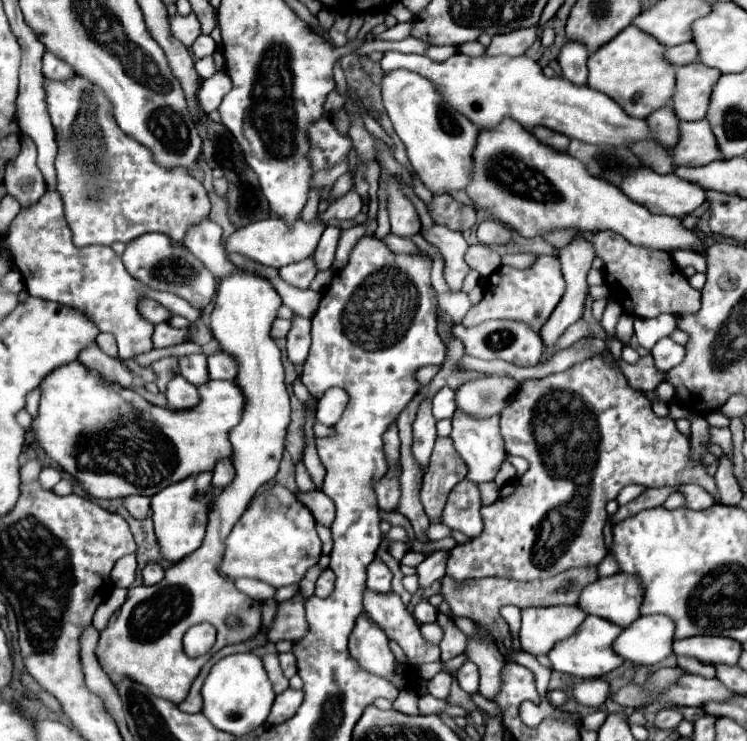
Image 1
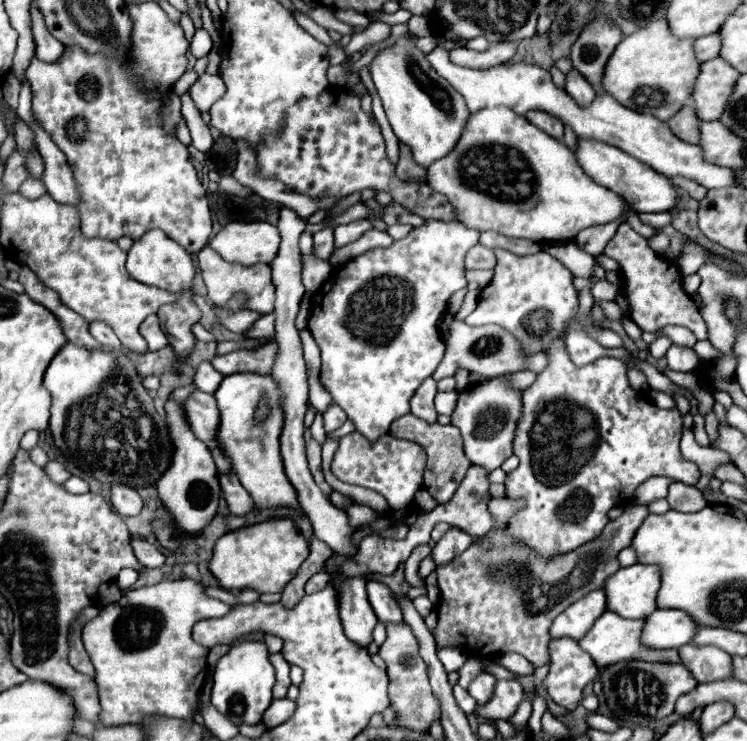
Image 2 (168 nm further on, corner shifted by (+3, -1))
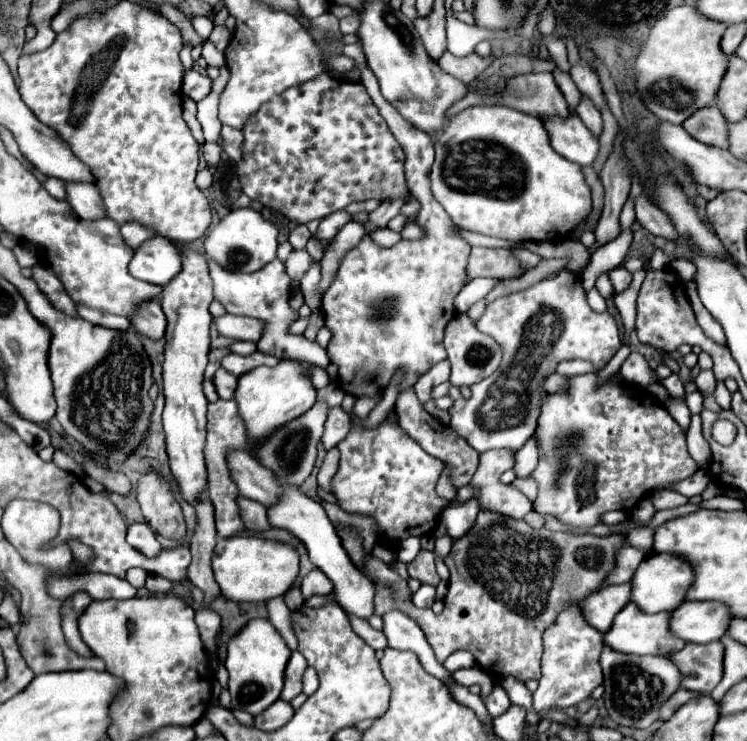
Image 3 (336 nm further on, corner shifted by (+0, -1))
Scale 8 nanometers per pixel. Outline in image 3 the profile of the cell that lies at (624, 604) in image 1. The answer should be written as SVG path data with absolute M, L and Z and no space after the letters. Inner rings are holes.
M647 554L645 560L637 566L631 580L631 602L647 614L655 612L671 612L683 602L683 592L687 592L687 584L691 584L691 566L679 556L667 554Z

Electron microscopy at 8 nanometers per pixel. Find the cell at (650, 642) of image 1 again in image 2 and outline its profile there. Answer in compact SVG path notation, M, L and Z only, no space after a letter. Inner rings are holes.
M656 610L646 618L640 640L650 648L680 648L682 644L692 642L698 628L700 626L688 616L688 612Z

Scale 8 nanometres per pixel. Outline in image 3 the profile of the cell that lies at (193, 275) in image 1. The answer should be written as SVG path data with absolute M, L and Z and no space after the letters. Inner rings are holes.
M153 236L145 240L135 250L135 256L129 264L131 276L159 286L167 286L181 268L183 258L179 248L171 244L171 240L163 240L163 236Z

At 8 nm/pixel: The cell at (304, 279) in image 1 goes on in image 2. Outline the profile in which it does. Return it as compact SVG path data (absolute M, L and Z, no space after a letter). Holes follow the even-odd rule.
M324 228L314 234L314 252L318 258L328 260L330 254L334 252L334 240L332 240L334 228Z

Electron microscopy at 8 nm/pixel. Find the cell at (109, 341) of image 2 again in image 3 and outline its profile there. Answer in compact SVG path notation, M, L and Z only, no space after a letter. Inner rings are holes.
M77 306L77 314L95 324L95 326L101 326L101 328L109 328L109 330L119 330L119 332L127 332L129 328L129 320L125 320L123 316L115 316L115 314L107 314L107 312L101 312L101 310L93 310L93 308L83 308L83 306Z

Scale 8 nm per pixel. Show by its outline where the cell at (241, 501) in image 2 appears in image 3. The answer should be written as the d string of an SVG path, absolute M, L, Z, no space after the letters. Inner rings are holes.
M237 496L237 506L241 510L241 518L245 522L245 526L249 530L255 530L255 532L263 532L269 528L269 522L267 522L267 508L251 498L245 498L245 496Z

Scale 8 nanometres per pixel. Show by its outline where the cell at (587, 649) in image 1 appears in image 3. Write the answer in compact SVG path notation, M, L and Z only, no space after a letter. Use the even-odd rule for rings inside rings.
M631 602L615 616L609 632L603 634L603 646L621 652L621 654L637 654L637 656L669 656L685 646L683 640L671 636L669 632L669 614L645 614L639 612Z

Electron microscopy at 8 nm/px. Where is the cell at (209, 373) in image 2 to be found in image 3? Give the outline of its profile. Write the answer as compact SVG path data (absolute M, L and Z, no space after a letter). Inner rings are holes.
M219 368L213 376L213 384L215 384L215 390L219 394L219 398L223 400L229 400L233 398L235 394L235 386L237 386L237 376L231 376L227 370Z

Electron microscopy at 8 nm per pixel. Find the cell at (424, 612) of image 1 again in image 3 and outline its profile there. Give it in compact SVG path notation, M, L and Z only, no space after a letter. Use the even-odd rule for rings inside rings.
M421 586L415 594L413 594L413 604L417 608L431 608L431 604L435 602L435 588L433 586Z

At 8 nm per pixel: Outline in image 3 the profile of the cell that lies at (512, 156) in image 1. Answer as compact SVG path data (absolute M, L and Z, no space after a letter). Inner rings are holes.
M503 104L471 106L451 118L445 140L435 144L431 190L459 228L515 242L563 238L591 212L591 190L581 166L553 152L549 134L541 120Z

